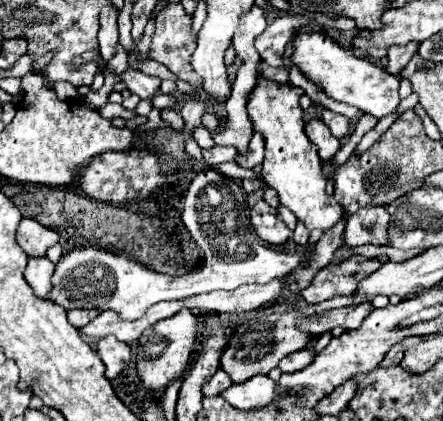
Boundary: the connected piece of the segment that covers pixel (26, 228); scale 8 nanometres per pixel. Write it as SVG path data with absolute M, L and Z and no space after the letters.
M24 218L20 222L20 230L16 232L16 238L28 256L46 256L46 250L58 244L60 240L60 236L54 230L30 218Z

